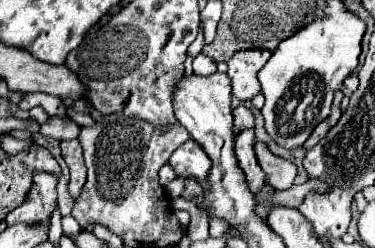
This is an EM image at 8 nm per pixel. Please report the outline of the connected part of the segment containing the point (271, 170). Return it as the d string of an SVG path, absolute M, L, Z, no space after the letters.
M255 142L255 152L257 152L257 160L263 168L263 172L267 174L267 180L273 188L277 190L287 190L295 184L295 176L297 176L297 166L285 158L275 156L265 142Z

